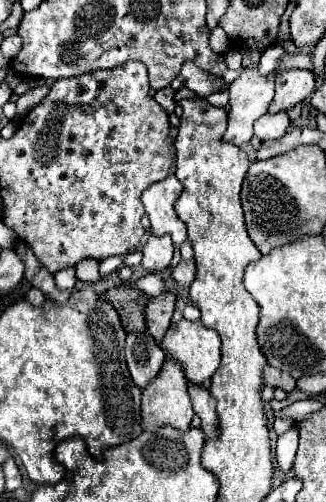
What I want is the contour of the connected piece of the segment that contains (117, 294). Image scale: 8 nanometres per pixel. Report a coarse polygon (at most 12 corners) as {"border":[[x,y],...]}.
{"border":[[117,286],[103,294],[119,312],[125,332],[147,330],[141,290]]}

